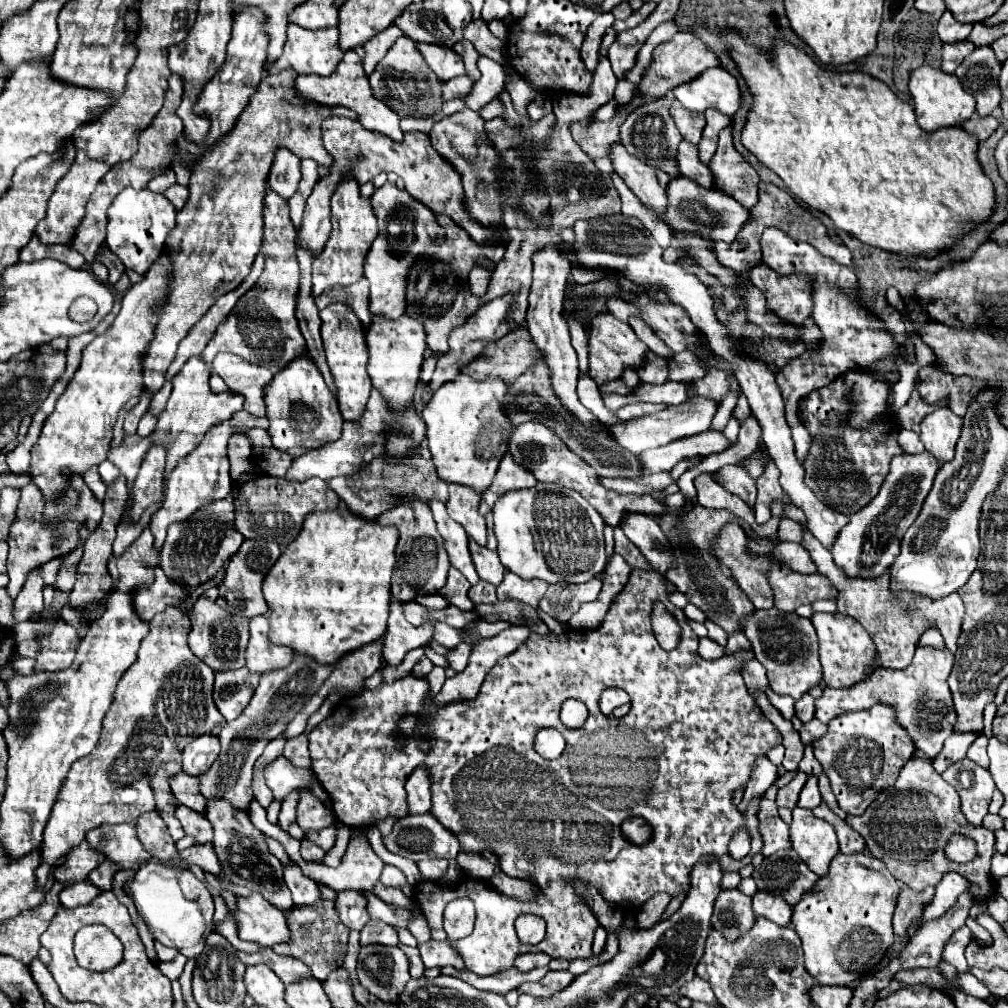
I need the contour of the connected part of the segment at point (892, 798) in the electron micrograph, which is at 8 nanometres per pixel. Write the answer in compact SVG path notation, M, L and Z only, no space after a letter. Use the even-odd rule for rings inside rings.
M912 756L892 790L882 790L880 796L868 806L862 816L850 816L840 812L840 816L864 838L870 854L886 864L892 876L914 892L922 892L926 886L936 886L946 872L958 872L970 882L970 892L976 902L988 902L996 884L990 874L990 858L994 852L994 832L982 826L970 826L960 812L958 792L942 780L942 776L932 768L932 762L926 758ZM952 834L968 836L976 842L976 858L968 864L952 864L946 858L944 848Z

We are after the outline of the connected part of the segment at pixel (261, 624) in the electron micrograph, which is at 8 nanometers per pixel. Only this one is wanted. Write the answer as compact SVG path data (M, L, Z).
M258 616L250 620L250 642L246 648L248 670L254 674L266 674L272 670L286 668L294 654L284 646L274 646L268 640L268 622L266 616Z

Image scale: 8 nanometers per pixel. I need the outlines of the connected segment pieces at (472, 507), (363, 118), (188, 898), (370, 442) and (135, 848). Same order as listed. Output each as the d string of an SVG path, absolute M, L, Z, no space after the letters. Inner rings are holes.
M448 486L450 498L446 502L446 510L452 520L462 524L462 528L468 532L472 540L476 540L480 546L486 546L486 522L478 514L480 494L474 494L474 490L466 490L466 486Z
M354 50L345 52L344 60L339 62L336 70L334 70L334 74L330 74L326 78L322 78L322 76L298 76L296 78L296 90L306 100L322 102L324 106L346 106L346 108L354 110L358 114L358 118L360 118L360 124L366 130L380 132L380 134L392 138L394 142L398 142L398 140L404 138L404 134L402 134L402 130L398 126L400 116L394 110L390 110L384 102L380 102L378 98L374 98L372 88L368 84L368 78L364 74L361 58Z
M148 862L136 872L134 882L130 882L126 890L130 890L130 898L134 900L140 916L144 918L158 942L176 948L186 958L196 958L204 950L206 936L210 934L210 930L214 930L214 900L206 884L200 882L190 870Z
M372 390L372 396L368 400L368 406L364 414L356 422L344 422L342 436L336 442L330 442L322 446L322 450L314 450L310 454L304 454L302 458L294 460L290 470L286 472L286 478L290 482L306 482L312 476L320 476L322 480L330 480L336 476L350 476L372 462L374 456L382 454L386 438L382 438L382 422L386 422L390 414L386 414L386 402L382 402L378 390Z
M116 824L116 826L100 826L86 834L90 846L102 850L106 858L124 866L124 870L134 870L136 864L142 864L152 858L148 850L144 850L134 824Z

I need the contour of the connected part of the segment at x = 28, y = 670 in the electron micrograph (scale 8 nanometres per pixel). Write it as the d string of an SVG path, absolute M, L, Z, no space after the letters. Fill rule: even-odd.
M18 658L18 660L12 662L12 666L14 666L14 670L18 674L32 674L34 672L34 664L36 662L32 658Z

